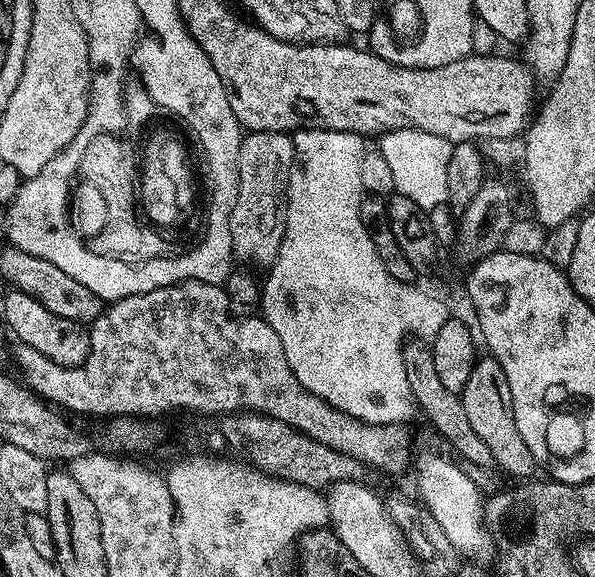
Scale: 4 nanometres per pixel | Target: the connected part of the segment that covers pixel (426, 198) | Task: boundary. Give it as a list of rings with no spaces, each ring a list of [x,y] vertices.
[[[418,129],[392,130],[381,135],[379,142],[379,155],[392,174],[397,193],[408,196],[425,210],[448,201],[448,164],[453,143]]]

